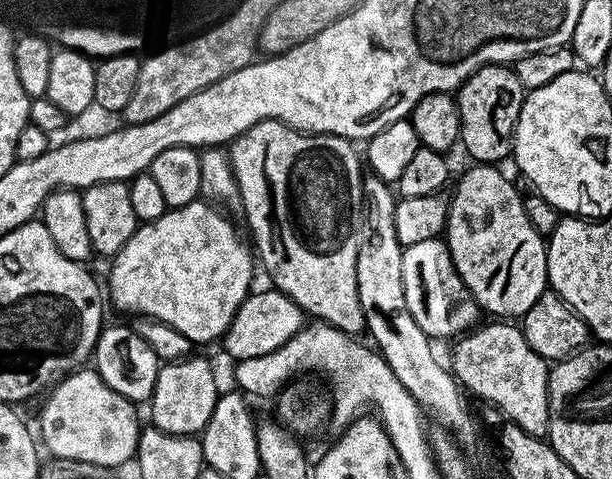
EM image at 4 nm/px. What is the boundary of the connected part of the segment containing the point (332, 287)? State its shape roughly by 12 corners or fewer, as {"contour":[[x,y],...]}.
{"contour":[[256,123],[228,145],[269,284],[366,333],[364,165]]}

